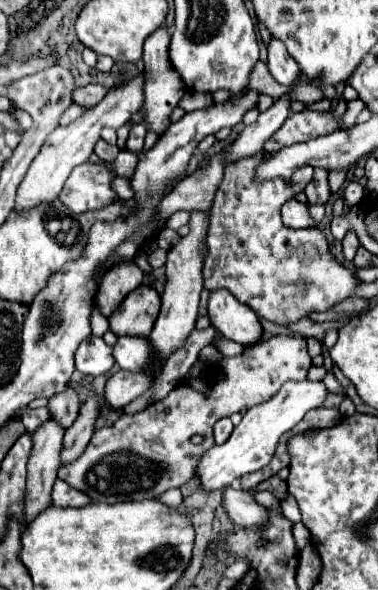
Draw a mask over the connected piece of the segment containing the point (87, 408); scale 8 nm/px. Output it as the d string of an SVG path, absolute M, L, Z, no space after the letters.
M89 397L85 401L85 405L81 407L75 425L69 427L65 437L63 437L61 465L69 465L71 461L75 461L85 451L85 447L93 435L93 423L95 423L97 411L99 411L99 399Z

